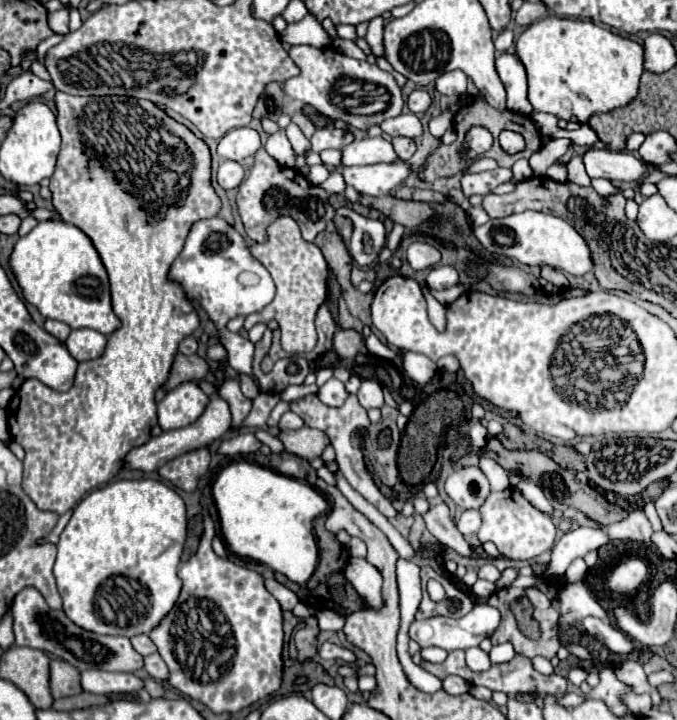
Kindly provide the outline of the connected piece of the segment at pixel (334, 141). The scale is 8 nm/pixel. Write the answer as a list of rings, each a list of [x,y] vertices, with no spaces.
[[[331,123],[323,129],[317,129],[315,135],[309,139],[315,153],[321,153],[323,149],[341,149],[353,141],[353,133],[345,129],[337,129]]]

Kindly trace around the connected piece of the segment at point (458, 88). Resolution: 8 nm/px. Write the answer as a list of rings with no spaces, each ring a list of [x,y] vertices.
[[[449,71],[443,73],[437,81],[435,87],[441,95],[449,95],[449,97],[463,97],[465,89],[467,89],[467,75],[463,71]]]

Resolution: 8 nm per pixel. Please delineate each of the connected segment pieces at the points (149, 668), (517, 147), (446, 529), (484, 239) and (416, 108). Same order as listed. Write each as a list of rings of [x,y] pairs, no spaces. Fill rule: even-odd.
[[[153,653],[153,655],[145,657],[145,671],[147,671],[155,681],[167,681],[167,679],[169,679],[167,663],[161,659],[159,653]]]
[[[501,131],[499,133],[499,145],[503,147],[505,153],[513,155],[513,153],[519,153],[525,149],[525,139],[521,133],[515,133],[515,131]]]
[[[437,503],[433,505],[425,515],[423,515],[427,529],[433,537],[437,537],[439,543],[443,543],[445,547],[451,547],[453,551],[457,551],[463,557],[471,557],[471,545],[463,539],[463,535],[459,533],[457,525],[451,519],[449,507],[445,503]]]
[[[523,211],[501,219],[489,219],[485,225],[475,227],[475,237],[489,253],[517,259],[519,263],[529,267],[549,265],[569,275],[585,275],[593,269],[591,253],[585,239],[567,221],[549,213]]]
[[[415,89],[409,97],[407,97],[407,105],[413,113],[423,113],[427,111],[427,107],[431,105],[431,97],[425,89]]]

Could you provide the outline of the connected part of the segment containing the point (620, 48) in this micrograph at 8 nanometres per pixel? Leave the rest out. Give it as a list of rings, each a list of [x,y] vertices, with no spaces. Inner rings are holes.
[[[543,17],[529,25],[515,43],[515,55],[523,63],[529,79],[529,99],[533,111],[553,113],[565,121],[587,123],[595,113],[609,113],[617,107],[625,107],[635,99],[639,77],[643,73],[643,47],[631,39],[625,39],[609,29],[603,29],[591,21],[565,19],[565,17]]]

